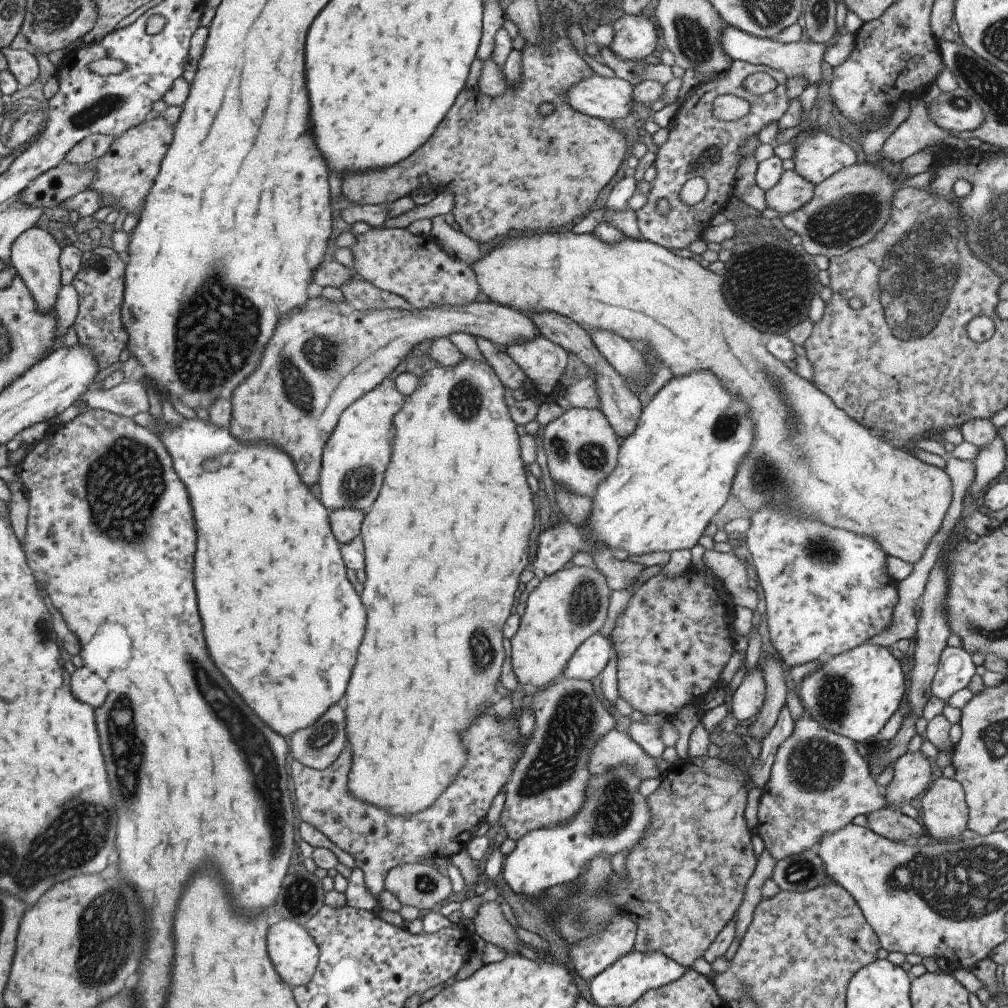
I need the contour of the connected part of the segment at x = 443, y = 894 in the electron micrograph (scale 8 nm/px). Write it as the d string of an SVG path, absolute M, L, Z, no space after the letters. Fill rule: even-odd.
M403 863L387 871L383 889L393 894L400 906L431 911L445 903L451 883L431 864Z

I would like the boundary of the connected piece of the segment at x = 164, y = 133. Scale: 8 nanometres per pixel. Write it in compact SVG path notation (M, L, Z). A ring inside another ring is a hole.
M160 114L155 118L147 118L117 136L109 150L91 162L96 170L96 179L87 189L95 189L102 196L102 207L110 207L115 202L111 209L117 212L121 207L129 212L142 209L145 195L153 184L159 163L169 148L173 129L173 125Z

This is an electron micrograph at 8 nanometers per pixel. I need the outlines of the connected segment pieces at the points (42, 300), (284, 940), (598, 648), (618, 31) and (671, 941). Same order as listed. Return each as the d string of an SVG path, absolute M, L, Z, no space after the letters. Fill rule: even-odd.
M36 226L22 232L10 245L10 264L27 287L30 298L36 304L35 310L39 314L48 315L54 310L53 303L60 287L59 246L55 244L54 238L49 232Z
M273 919L266 928L265 940L269 960L283 982L296 987L313 976L318 961L318 948L303 926L290 920Z
M597 631L586 638L566 662L561 676L584 681L597 676L611 656L609 637L602 636Z
M623 14L611 26L613 36L607 47L613 56L621 60L640 60L653 52L657 28L642 14Z
M715 757L680 758L658 774L659 785L644 798L650 823L624 856L625 876L611 873L602 888L602 896L610 899L636 927L633 950L657 951L679 966L690 967L700 956L708 957L708 946L737 912L757 860L750 841L751 832L747 832L743 820L748 792L746 760L729 765Z

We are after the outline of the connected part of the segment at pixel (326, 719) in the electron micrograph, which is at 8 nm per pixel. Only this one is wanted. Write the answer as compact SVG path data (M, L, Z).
M333 704L311 728L297 730L288 736L293 761L312 769L324 769L343 752L343 706Z

